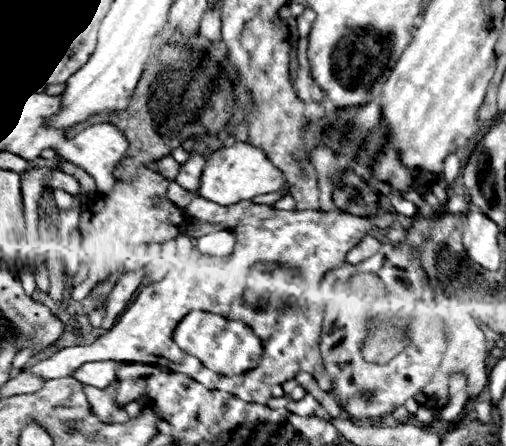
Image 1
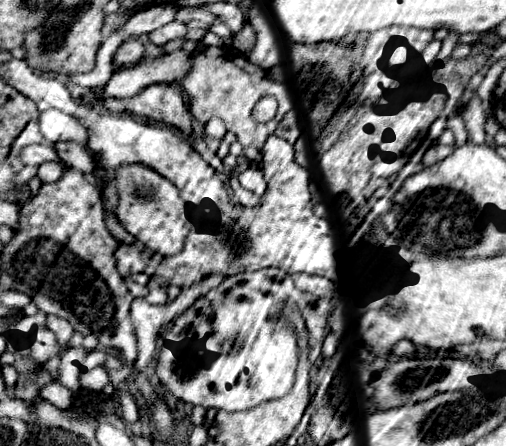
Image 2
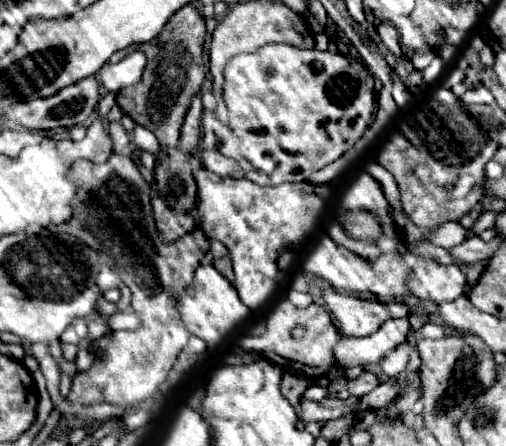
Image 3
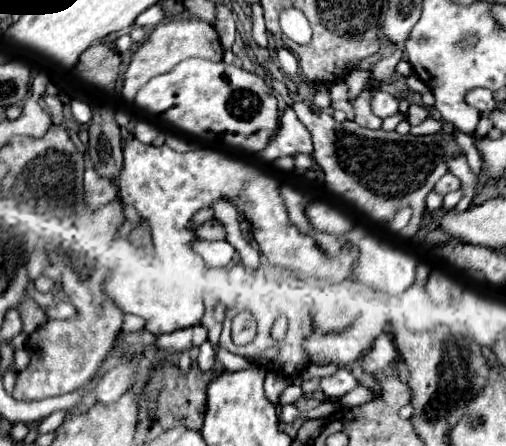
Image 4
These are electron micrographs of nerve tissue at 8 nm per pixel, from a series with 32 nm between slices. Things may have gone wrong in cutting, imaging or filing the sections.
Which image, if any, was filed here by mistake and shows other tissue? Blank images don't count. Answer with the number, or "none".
none

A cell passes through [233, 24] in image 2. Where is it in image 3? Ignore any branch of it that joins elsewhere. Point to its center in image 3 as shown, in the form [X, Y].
[311, 412]

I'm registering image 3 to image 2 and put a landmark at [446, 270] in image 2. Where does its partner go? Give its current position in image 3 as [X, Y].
[39, 218]

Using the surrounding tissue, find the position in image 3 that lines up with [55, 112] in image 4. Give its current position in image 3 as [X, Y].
[118, 136]

